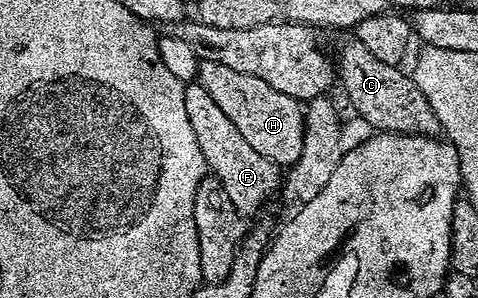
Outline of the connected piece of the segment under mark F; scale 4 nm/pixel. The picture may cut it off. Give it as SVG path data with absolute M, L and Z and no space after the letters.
M200 84L186 86L184 112L188 112L188 124L192 124L192 132L196 132L201 161L208 167L209 173L220 180L224 192L228 192L228 197L240 213L244 216L256 213L277 192L278 186L280 190L279 167L272 160L260 156L260 152L256 152L256 148L252 148L252 144L240 136L236 124L232 124L232 120L220 112L216 100L212 100L212 96L208 96Z

